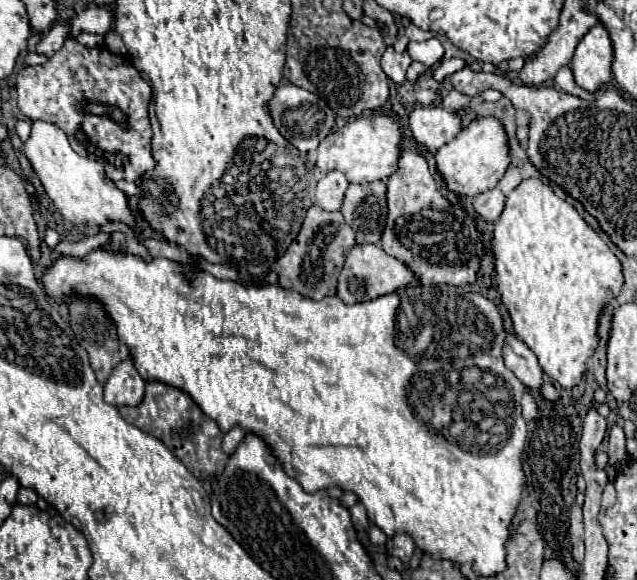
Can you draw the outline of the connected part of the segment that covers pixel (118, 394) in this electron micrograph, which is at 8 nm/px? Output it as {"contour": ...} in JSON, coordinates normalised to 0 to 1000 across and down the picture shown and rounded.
{"contour":[[[196,619],[174,640],[165,660],[165,691],[190,702],[190,698],[218,698],[224,691],[228,657],[209,633],[206,619]]]}

